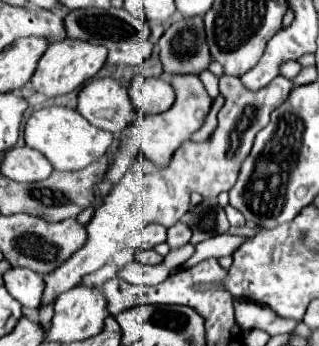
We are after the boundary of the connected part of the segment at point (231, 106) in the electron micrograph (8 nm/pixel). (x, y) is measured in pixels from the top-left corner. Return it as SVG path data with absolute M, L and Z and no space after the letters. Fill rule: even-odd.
M222 76L219 79L219 91L225 97L225 105L217 113L217 129L211 133L211 137L199 143L183 143L175 151L167 167L153 167L149 159L141 159L141 155L137 155L123 179L103 199L101 207L95 209L93 219L87 223L85 245L75 255L71 255L69 261L57 267L57 271L51 271L43 277L45 291L41 305L53 303L59 293L79 285L85 275L101 269L115 255L115 251L121 249L123 233L143 229L149 223L159 223L163 227L175 225L189 211L191 193L201 193L201 197L209 199L217 197L223 191L229 191L237 181L241 163L247 159L253 147L255 135L263 127L267 127L271 111L287 99L293 87L293 81L277 77L267 87L259 91L249 91L241 85L239 77ZM247 107L253 107L253 111L245 111Z

